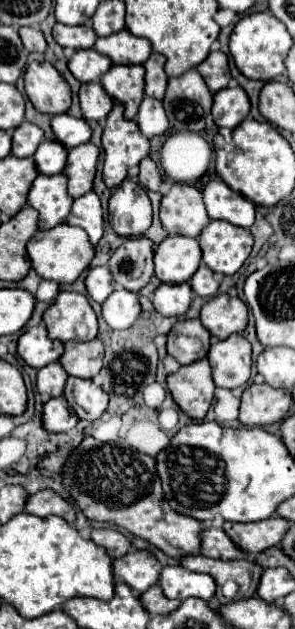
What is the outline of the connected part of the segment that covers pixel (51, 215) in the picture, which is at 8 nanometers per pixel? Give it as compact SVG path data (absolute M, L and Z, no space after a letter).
M38 175L28 193L28 205L40 213L40 229L64 223L72 211L72 197L66 191L66 175Z

